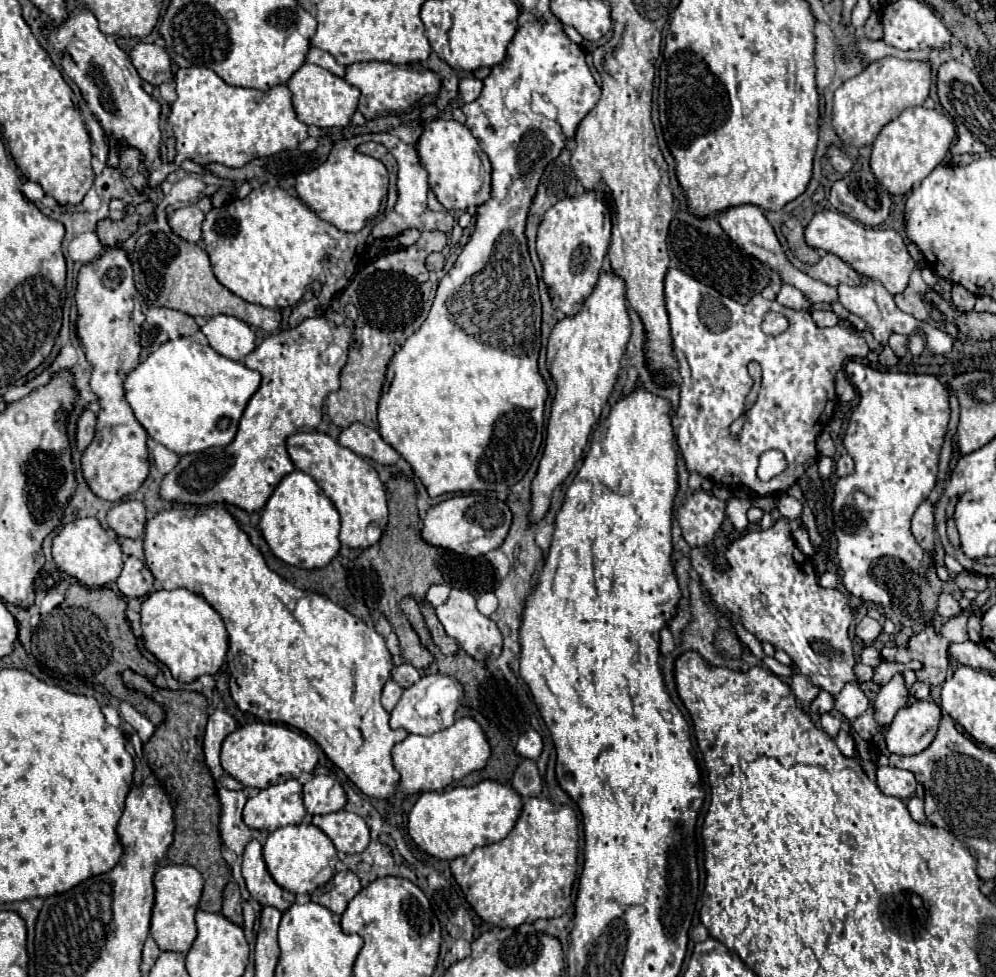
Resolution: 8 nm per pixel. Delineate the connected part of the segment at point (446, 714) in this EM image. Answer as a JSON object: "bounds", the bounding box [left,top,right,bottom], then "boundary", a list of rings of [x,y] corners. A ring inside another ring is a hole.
{"bounds":[391,674,463,734],"boundary":[[[429,674],[423,676],[417,684],[409,686],[401,700],[397,702],[397,706],[391,712],[391,728],[405,728],[411,734],[433,734],[439,730],[445,730],[453,724],[455,712],[461,704],[461,696],[463,696],[463,686],[459,684],[459,680],[455,680],[453,676],[445,676],[445,674]]]}

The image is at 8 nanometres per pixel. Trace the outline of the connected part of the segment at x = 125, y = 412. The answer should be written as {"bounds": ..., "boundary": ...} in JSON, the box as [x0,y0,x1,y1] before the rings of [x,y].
{"bounds":[75,248,149,502],"boundary":[[[111,248],[97,260],[85,264],[77,278],[75,302],[79,310],[77,334],[83,352],[93,366],[91,390],[97,394],[101,404],[95,438],[81,458],[83,476],[99,498],[117,502],[133,494],[149,474],[149,434],[135,420],[123,392],[125,376],[139,366],[139,334],[145,320],[127,252],[121,248]]]}

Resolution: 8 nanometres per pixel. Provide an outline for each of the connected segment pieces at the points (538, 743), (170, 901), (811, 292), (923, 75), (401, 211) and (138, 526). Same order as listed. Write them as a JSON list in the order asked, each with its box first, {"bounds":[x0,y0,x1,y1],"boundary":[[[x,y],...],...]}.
[{"bounds":[515,730,543,760],"boundary":[[[527,730],[525,734],[521,734],[515,750],[517,750],[523,758],[535,760],[535,758],[541,754],[541,750],[543,750],[543,740],[541,740],[541,736],[539,736],[535,730]]]},{"bounds":[151,864,203,952],"boundary":[[[169,864],[155,872],[155,906],[151,918],[151,936],[161,950],[189,952],[197,936],[195,912],[199,910],[199,900],[203,894],[203,876],[193,866]]]},{"bounds":[717,204,837,304],"boundary":[[[747,204],[747,206],[737,206],[737,208],[729,208],[729,210],[725,210],[723,214],[719,214],[717,220],[719,220],[721,228],[727,232],[727,236],[731,236],[731,240],[733,240],[735,244],[739,244],[747,254],[755,256],[759,262],[763,262],[763,264],[769,266],[773,272],[777,272],[785,284],[791,284],[791,286],[799,288],[809,302],[827,302],[827,304],[837,302],[837,288],[827,286],[827,284],[823,284],[823,282],[819,282],[819,280],[813,280],[811,276],[807,276],[805,272],[797,270],[797,268],[787,260],[787,254],[785,254],[781,242],[777,240],[775,230],[773,230],[773,226],[769,224],[769,220],[765,218],[765,214],[763,214],[761,208],[751,206],[751,204]]]},{"bounds":[833,56,931,148],"boundary":[[[895,56],[877,60],[837,88],[833,100],[833,128],[845,144],[855,148],[869,146],[887,122],[895,120],[905,108],[921,106],[927,100],[931,82],[931,64],[927,60],[901,60]]]},{"bounds":[367,134,453,238],"boundary":[[[373,134],[369,136],[367,140],[375,140],[375,142],[381,142],[395,158],[397,158],[397,164],[399,164],[399,180],[397,180],[397,190],[399,190],[399,198],[397,198],[397,204],[393,208],[393,212],[383,220],[379,222],[375,228],[373,228],[373,236],[375,238],[389,238],[389,236],[397,236],[401,234],[403,230],[407,228],[417,228],[417,230],[441,230],[441,232],[451,232],[453,228],[453,216],[451,214],[431,214],[431,210],[427,208],[427,192],[429,192],[429,182],[427,182],[427,170],[421,166],[419,162],[419,154],[415,150],[415,146],[407,146],[403,144],[399,138],[395,136],[389,136],[389,134]]]},{"bounds":[107,500,147,538],"boundary":[[[123,500],[107,512],[107,524],[117,532],[117,536],[141,538],[145,520],[147,512],[139,500]]]}]

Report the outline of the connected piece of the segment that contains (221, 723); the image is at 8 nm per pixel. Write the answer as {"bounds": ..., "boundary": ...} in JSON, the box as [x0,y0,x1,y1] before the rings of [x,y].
{"bounds":[203,710,237,780],"boundary":[[[215,710],[209,716],[209,724],[207,724],[205,740],[203,740],[203,752],[205,752],[205,762],[211,768],[211,774],[215,780],[219,780],[223,776],[223,768],[219,764],[221,744],[223,744],[225,736],[231,734],[235,728],[237,728],[237,722],[227,710]]]}

